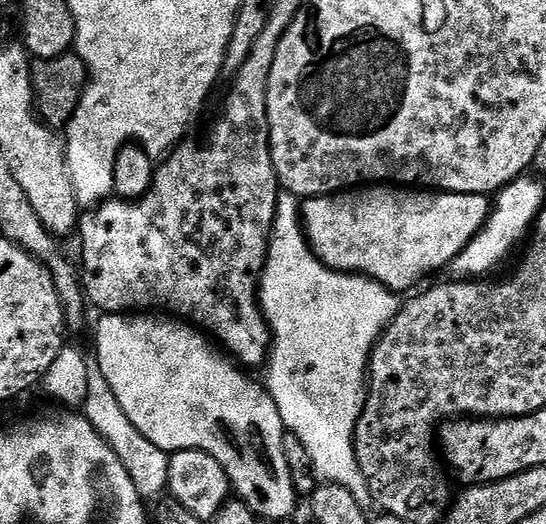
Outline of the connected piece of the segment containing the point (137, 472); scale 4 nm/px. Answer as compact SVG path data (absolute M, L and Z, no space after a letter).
M95 352L85 354L88 367L88 392L86 401L82 408L82 413L96 428L114 453L118 454L118 459L122 465L126 466L126 471L130 473L131 480L134 481L135 488L145 499L157 498L165 492L169 479L169 454L158 449L148 438L138 432L137 426L130 421L122 407L118 404L118 397L106 382L106 377L102 374L101 366L98 365Z

